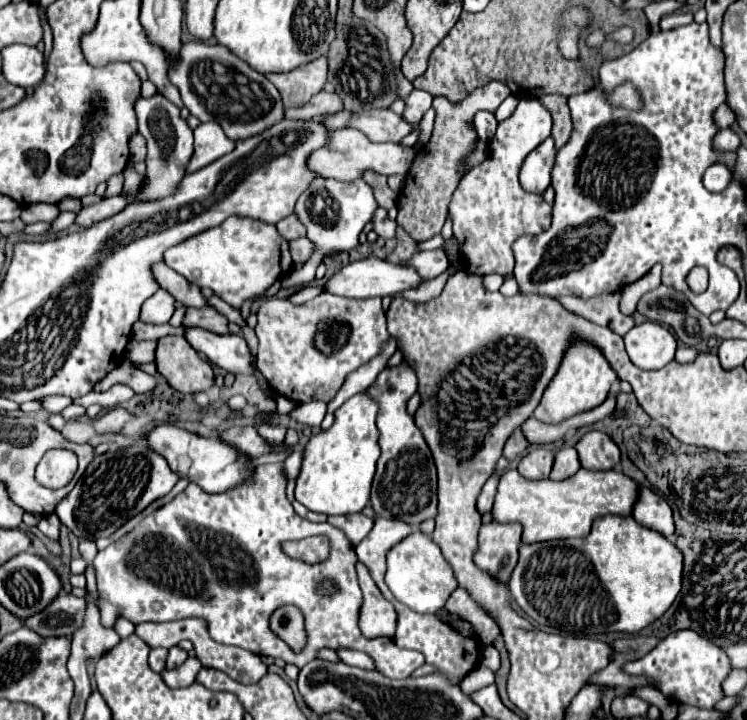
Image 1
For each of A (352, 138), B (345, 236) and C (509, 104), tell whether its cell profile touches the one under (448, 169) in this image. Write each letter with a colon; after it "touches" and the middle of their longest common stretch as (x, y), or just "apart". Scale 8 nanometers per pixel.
A: touches (412, 163)
B: apart
C: touches (501, 102)

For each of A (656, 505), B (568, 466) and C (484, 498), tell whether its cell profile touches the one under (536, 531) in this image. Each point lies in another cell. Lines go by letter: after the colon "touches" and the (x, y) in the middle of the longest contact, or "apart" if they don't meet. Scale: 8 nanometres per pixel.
A: touches (635, 500)
B: touches (565, 478)
C: touches (494, 493)

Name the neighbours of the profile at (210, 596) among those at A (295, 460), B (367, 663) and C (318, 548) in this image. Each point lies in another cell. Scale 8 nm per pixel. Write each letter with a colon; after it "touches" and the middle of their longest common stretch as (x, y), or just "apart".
A: touches (285, 470)
B: touches (361, 651)
C: touches (305, 538)

